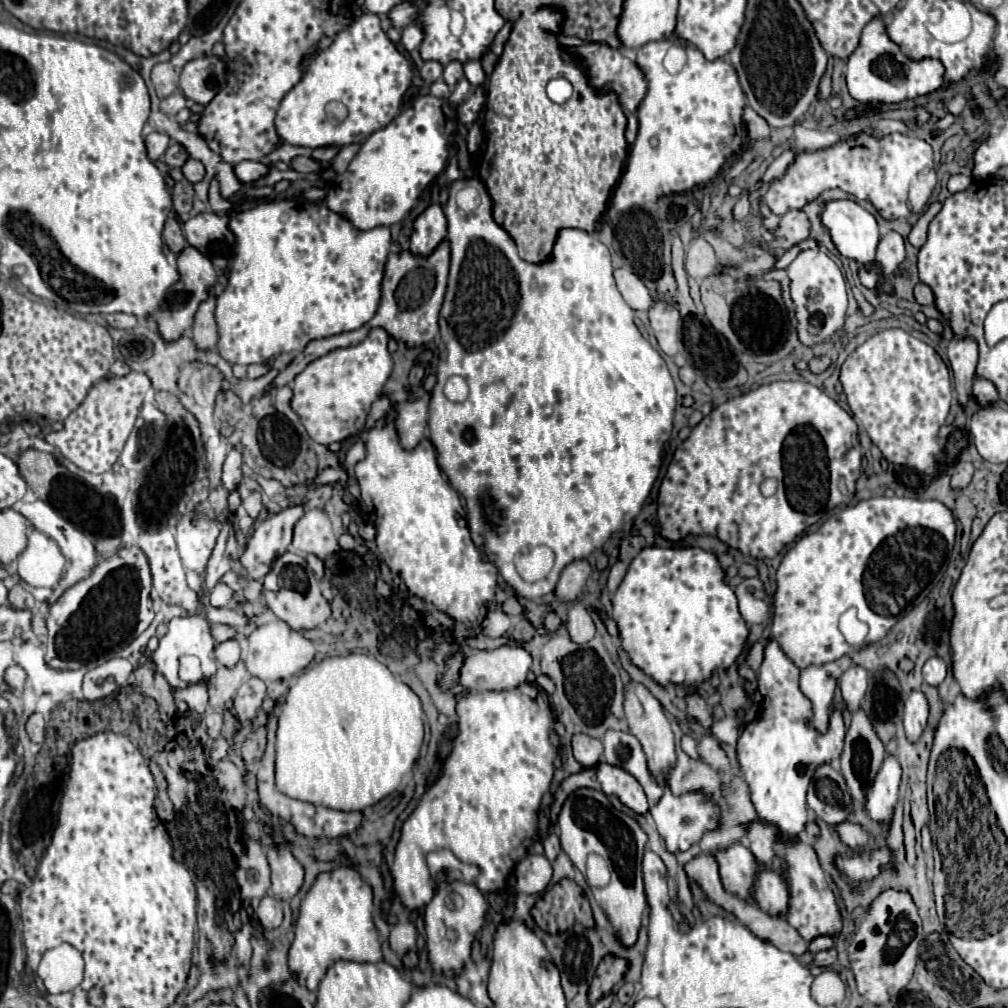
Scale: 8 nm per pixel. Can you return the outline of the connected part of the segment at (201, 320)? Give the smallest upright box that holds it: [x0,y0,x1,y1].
[192,295,218,349]

